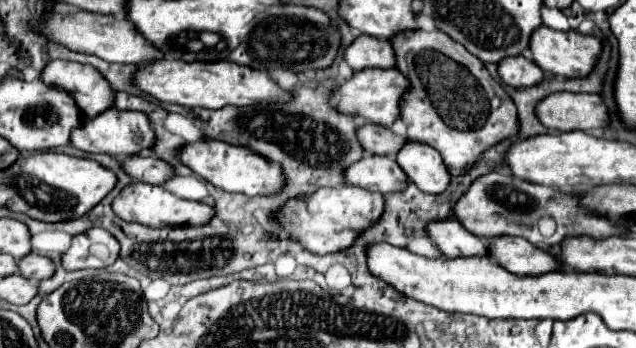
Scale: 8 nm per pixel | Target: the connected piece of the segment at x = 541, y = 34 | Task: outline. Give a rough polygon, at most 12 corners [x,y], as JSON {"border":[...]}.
{"border":[[539,26],[529,50],[541,70],[573,78],[591,72],[601,42]]}

